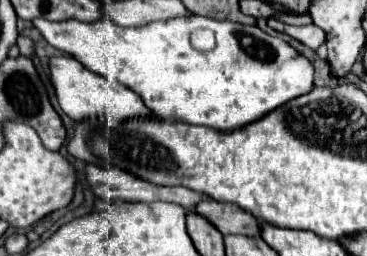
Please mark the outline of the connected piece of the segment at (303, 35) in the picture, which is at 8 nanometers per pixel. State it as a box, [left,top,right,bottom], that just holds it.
[268,19,326,51]

